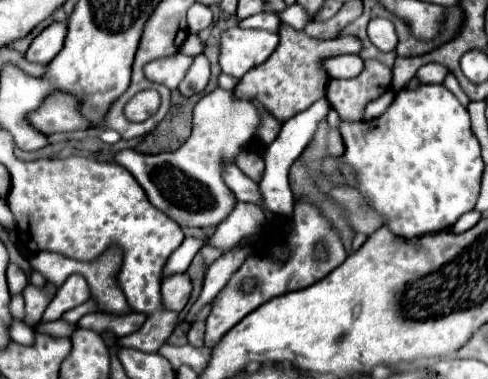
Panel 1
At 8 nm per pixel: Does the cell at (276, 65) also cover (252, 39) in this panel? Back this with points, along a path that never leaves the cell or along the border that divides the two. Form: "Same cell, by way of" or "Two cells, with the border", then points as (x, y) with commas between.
Two cells, with the border (237, 82), (249, 70), (269, 59), (269, 56), (279, 45), (280, 38), (278, 33)

